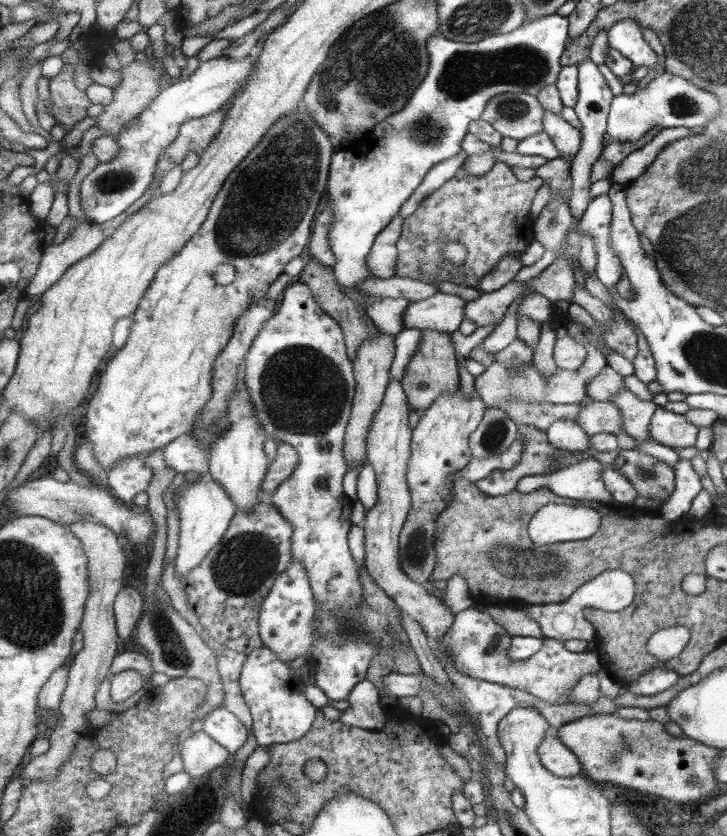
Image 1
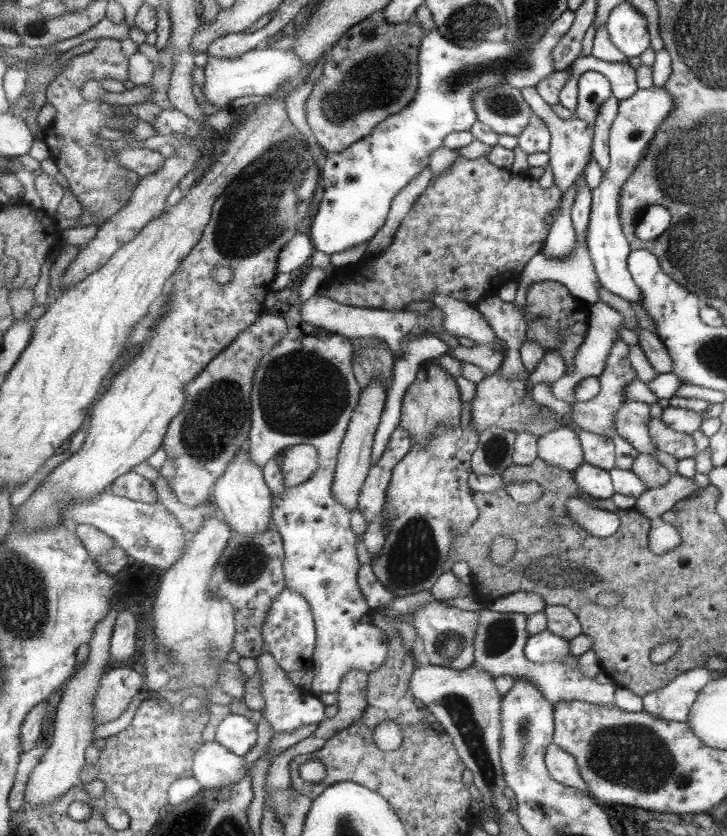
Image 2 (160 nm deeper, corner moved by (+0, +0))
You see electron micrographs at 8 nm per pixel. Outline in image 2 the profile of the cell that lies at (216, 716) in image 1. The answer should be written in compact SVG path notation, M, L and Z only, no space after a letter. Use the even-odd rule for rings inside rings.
M231 713L217 725L214 740L229 752L243 757L252 750L255 738L255 726L242 715Z

